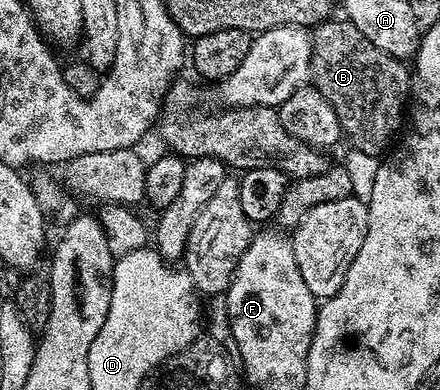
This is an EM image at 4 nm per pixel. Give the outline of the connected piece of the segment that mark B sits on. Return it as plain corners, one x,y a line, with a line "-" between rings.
329,19
321,21
311,30
312,39
312,72
311,84
334,107
334,115
338,115
341,134
348,137
348,145
358,151
366,151
366,155
379,158
384,148
393,144
392,136
399,134
400,120
405,120
406,106
410,101
410,69
405,62
396,57
386,55
386,51
378,51
358,27
354,27
347,19

